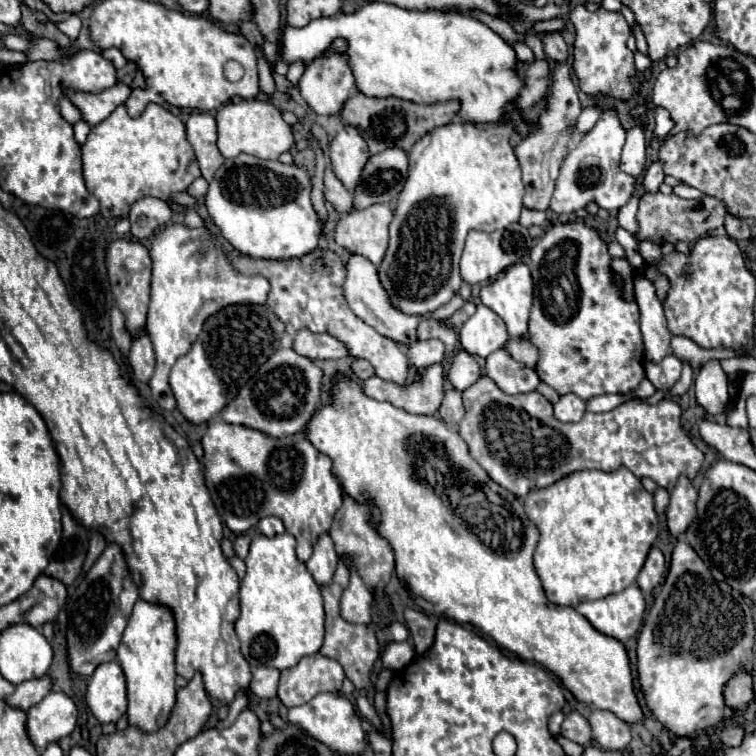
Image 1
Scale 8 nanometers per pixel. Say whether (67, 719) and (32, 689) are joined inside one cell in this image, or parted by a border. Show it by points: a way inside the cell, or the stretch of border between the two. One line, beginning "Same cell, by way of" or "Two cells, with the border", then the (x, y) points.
Two cells, with the border (28, 710), (31, 706), (41, 702), (53, 690)

